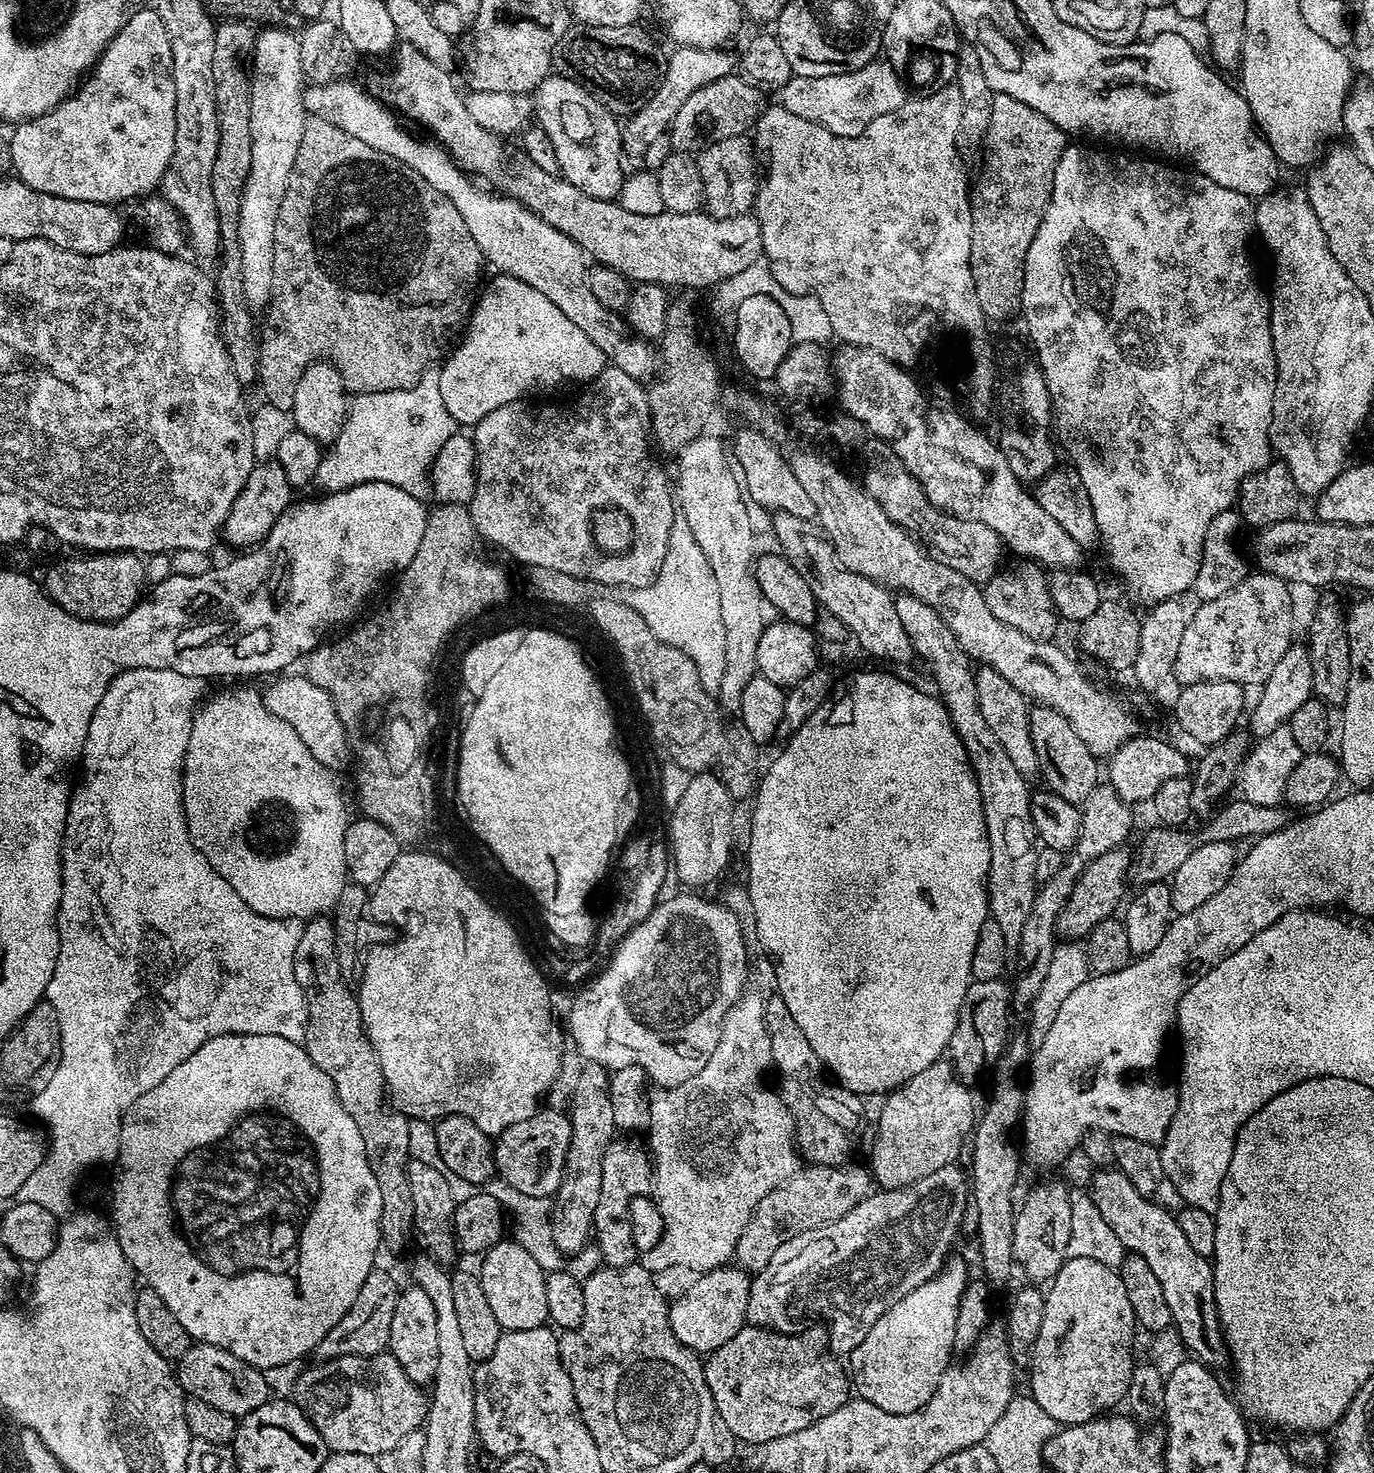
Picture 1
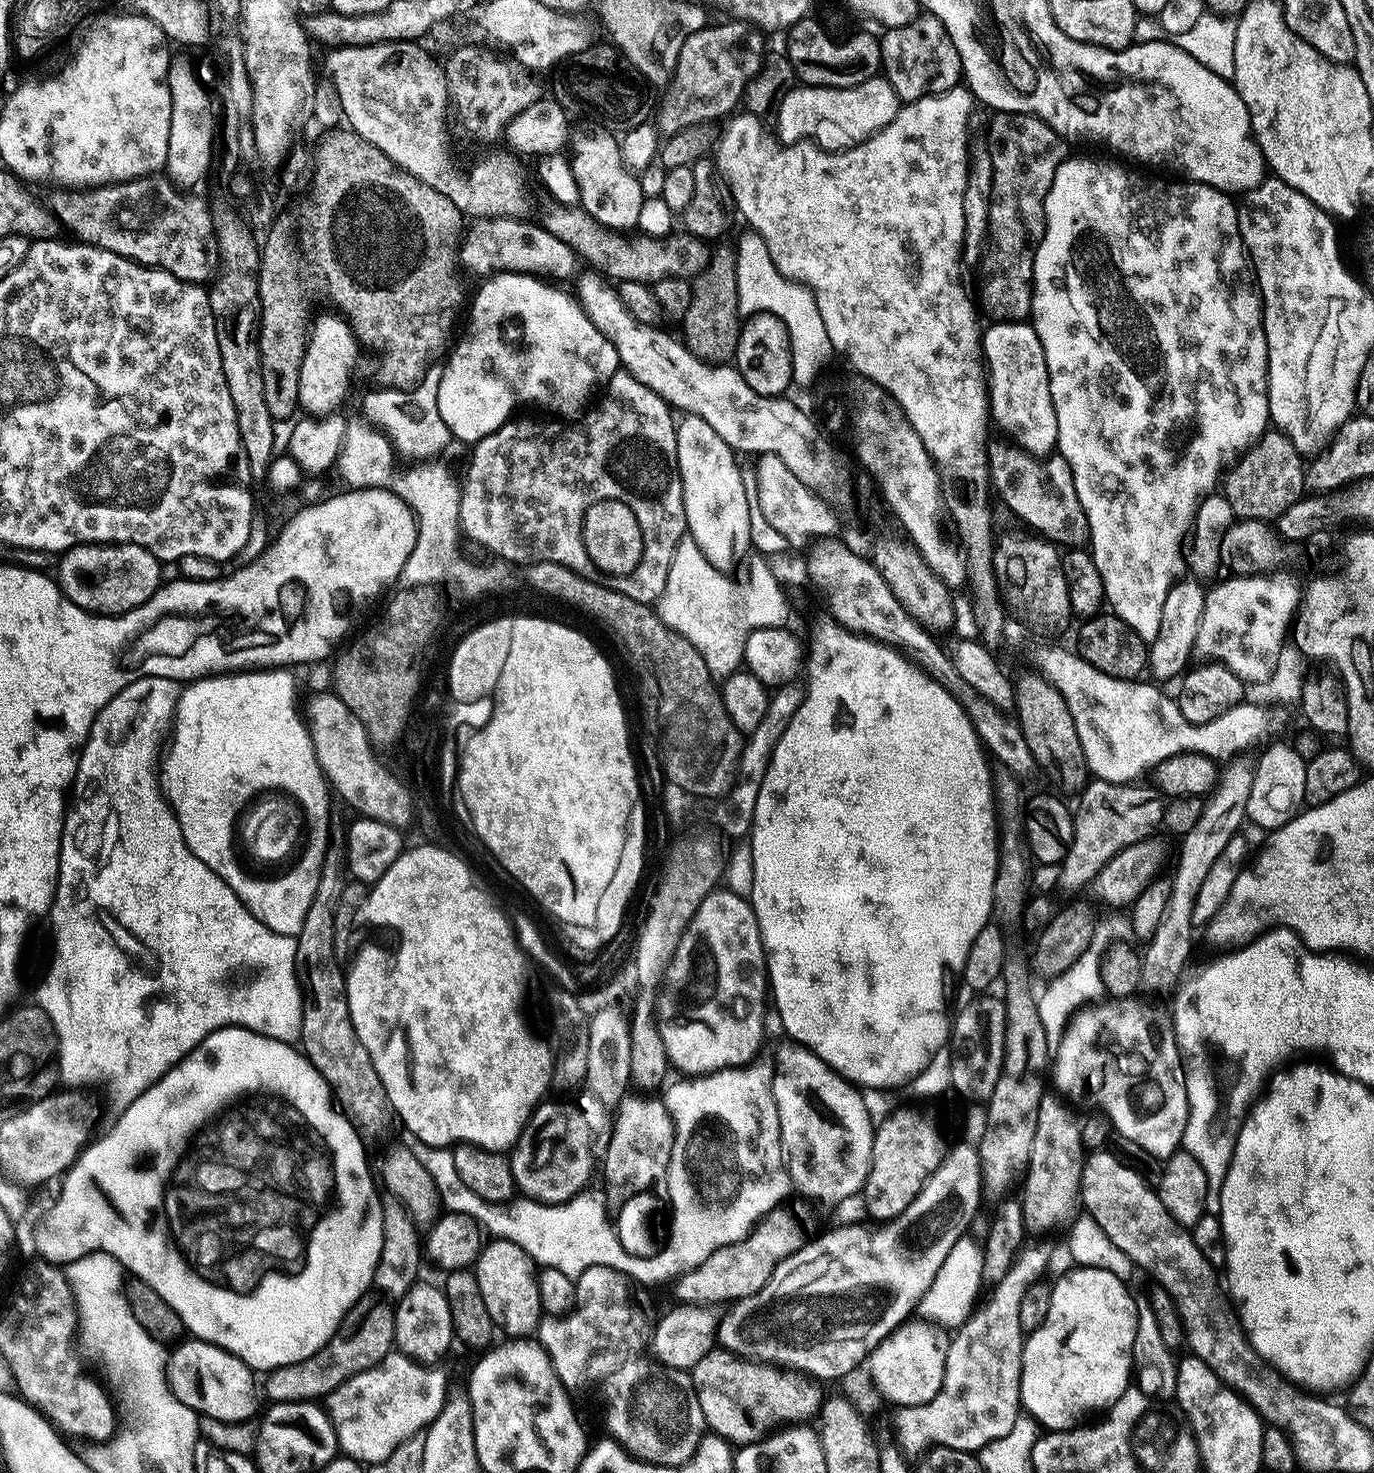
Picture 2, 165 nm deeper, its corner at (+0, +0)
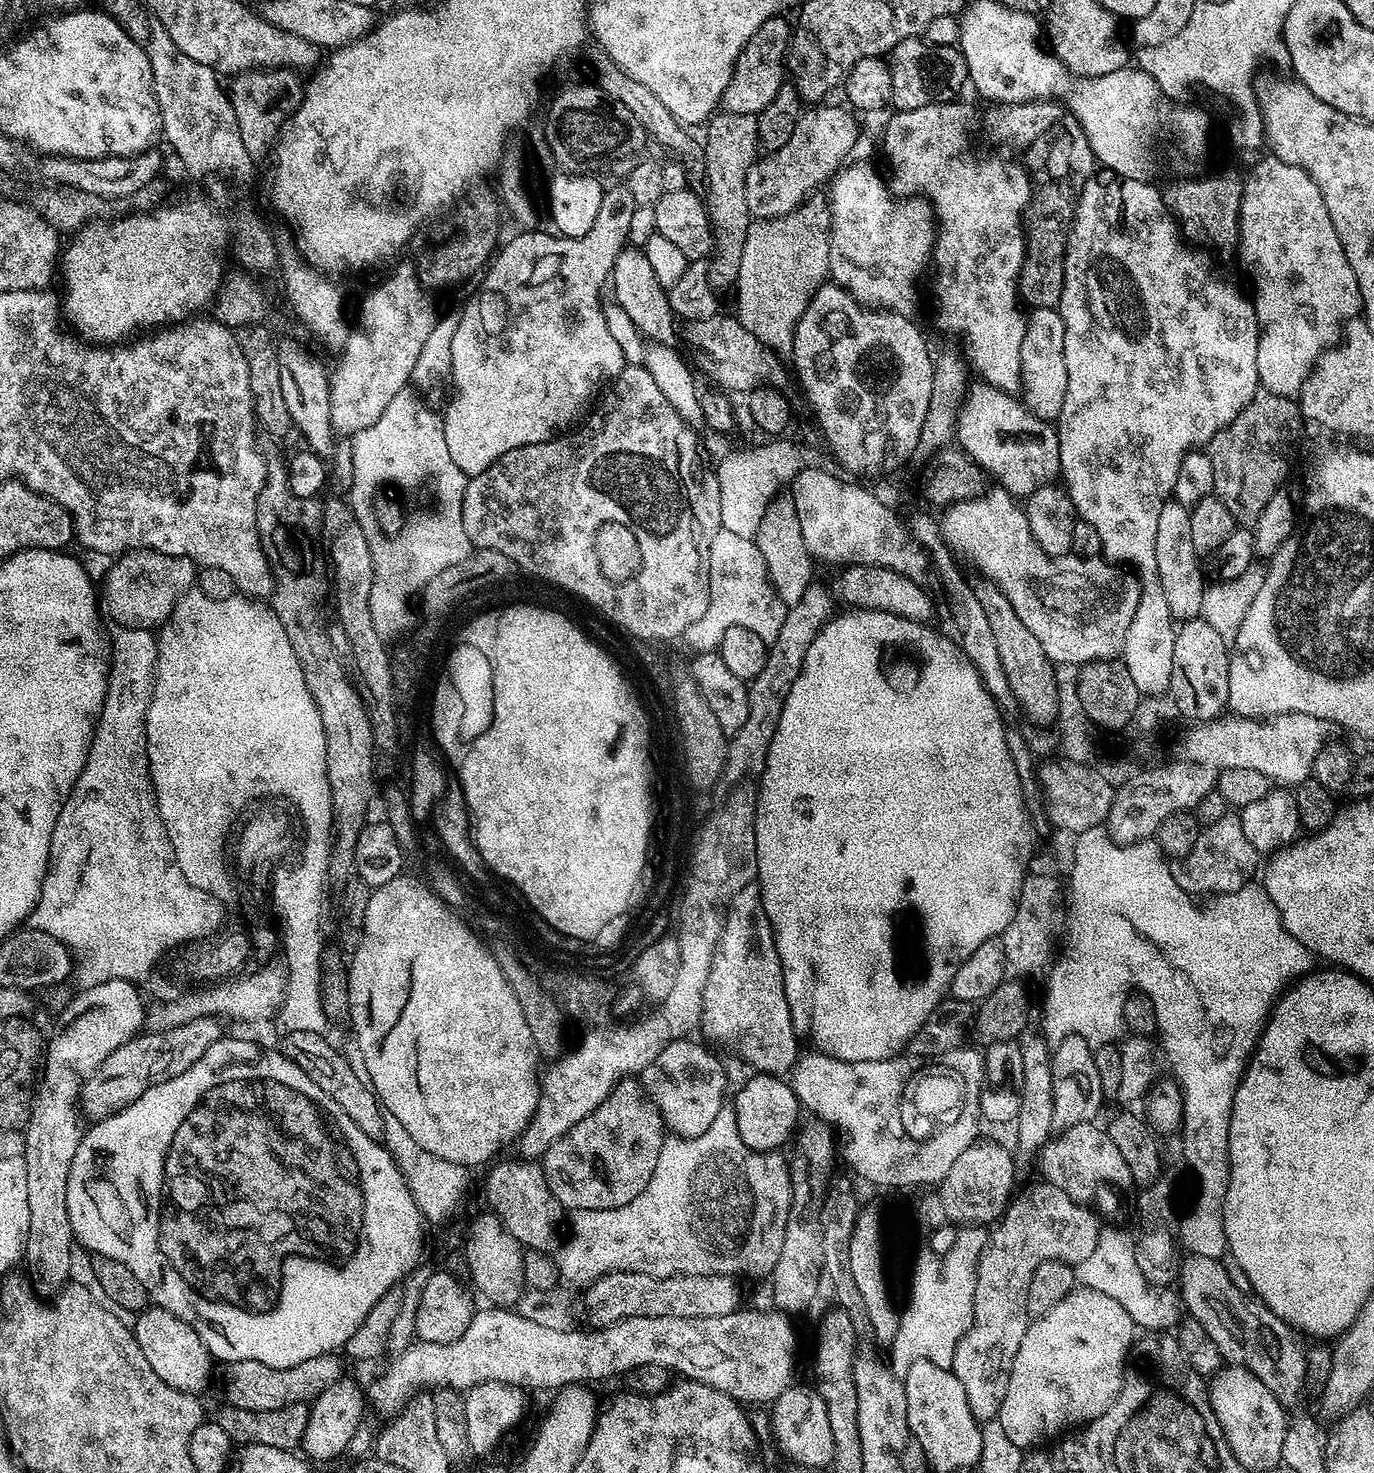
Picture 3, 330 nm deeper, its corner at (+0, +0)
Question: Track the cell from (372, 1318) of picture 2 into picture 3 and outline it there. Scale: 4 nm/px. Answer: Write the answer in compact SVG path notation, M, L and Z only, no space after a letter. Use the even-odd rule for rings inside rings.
M328 1352L318 1358L306 1358L306 1362L298 1362L298 1366L286 1366L275 1368L266 1366L266 1362L254 1362L253 1360L238 1360L227 1365L224 1372L224 1400L234 1406L242 1406L242 1410L282 1410L286 1406L295 1404L311 1405L318 1399L334 1382L345 1379L344 1364L339 1360L336 1352Z

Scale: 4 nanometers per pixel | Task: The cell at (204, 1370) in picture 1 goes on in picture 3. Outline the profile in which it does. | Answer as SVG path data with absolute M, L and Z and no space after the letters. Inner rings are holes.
M149 1306L137 1315L134 1335L142 1354L146 1354L146 1362L150 1362L154 1374L158 1374L166 1386L174 1386L174 1390L193 1394L200 1394L207 1386L208 1379L212 1376L214 1357L189 1324L165 1308Z

